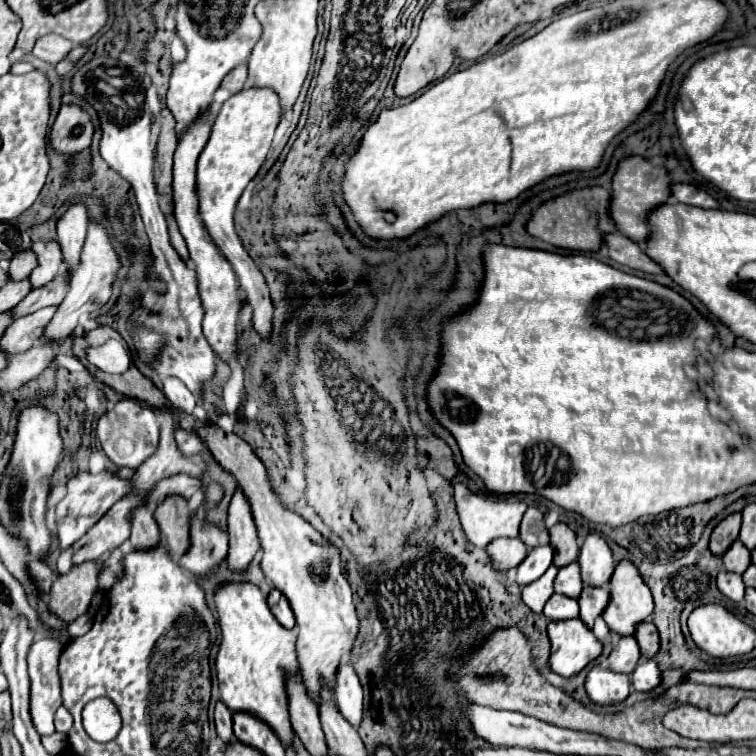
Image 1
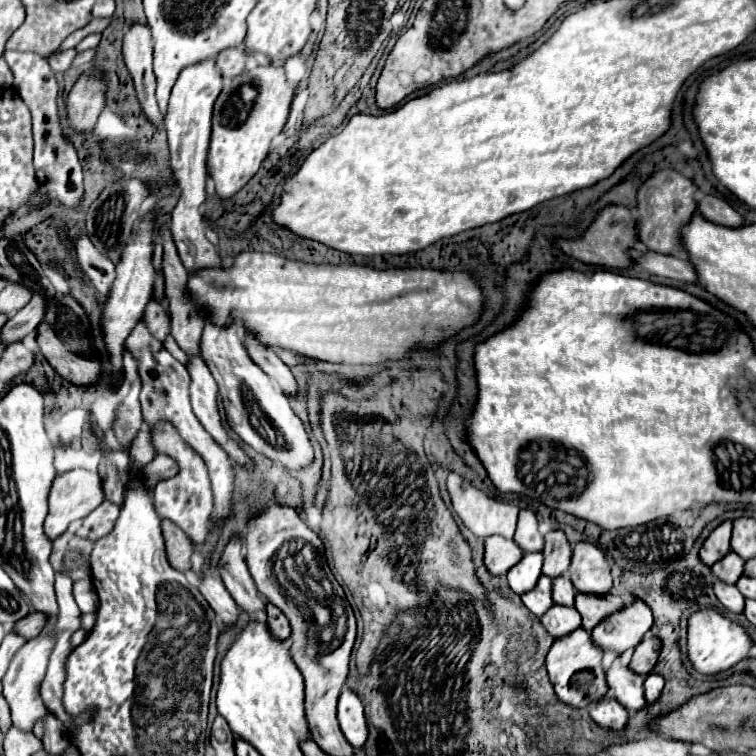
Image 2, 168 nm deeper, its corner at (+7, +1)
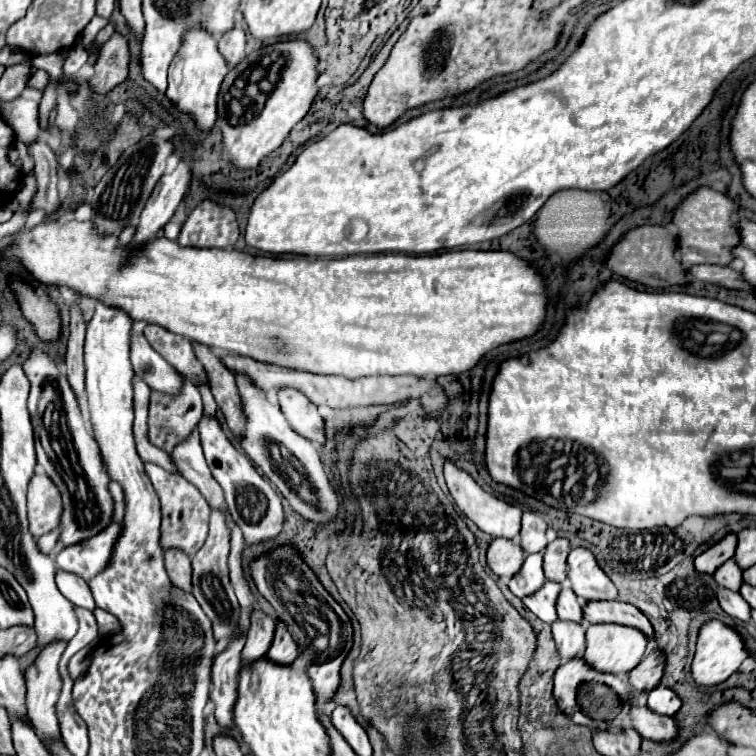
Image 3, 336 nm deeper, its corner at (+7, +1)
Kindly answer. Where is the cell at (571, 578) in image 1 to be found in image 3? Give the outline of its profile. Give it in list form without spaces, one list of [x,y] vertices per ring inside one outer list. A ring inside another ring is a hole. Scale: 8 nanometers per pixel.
[[[563,588],[557,600],[557,614],[567,622],[583,622],[583,608],[571,588]]]

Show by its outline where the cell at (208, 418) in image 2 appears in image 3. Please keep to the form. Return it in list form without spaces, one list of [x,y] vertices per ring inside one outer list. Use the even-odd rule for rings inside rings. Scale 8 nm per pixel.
[[[201,418],[199,422],[199,434],[201,434],[201,446],[205,452],[205,460],[209,464],[209,470],[213,472],[213,478],[219,482],[219,486],[225,492],[225,500],[229,506],[229,512],[233,514],[233,520],[243,530],[247,544],[259,544],[273,540],[283,530],[283,508],[281,498],[273,490],[273,486],[255,470],[253,462],[233,448],[229,438],[223,434],[221,424],[217,418]]]

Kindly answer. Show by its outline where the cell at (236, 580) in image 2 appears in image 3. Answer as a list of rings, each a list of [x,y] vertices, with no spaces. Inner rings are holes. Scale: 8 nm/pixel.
[[[255,610],[251,614],[251,628],[247,634],[245,648],[241,652],[241,664],[249,666],[261,658],[265,658],[267,650],[271,648],[273,634],[275,634],[275,620],[271,620],[263,610]]]

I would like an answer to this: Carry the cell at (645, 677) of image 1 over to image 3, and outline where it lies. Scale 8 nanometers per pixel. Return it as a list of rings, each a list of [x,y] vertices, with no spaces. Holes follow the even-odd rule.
[[[659,686],[649,692],[647,708],[651,708],[651,712],[657,712],[663,716],[675,716],[681,708],[681,698],[673,690]]]

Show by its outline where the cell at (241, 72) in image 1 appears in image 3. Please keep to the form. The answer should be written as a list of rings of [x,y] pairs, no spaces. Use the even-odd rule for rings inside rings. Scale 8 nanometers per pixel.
[[[241,26],[231,28],[219,38],[219,52],[231,64],[239,64],[245,58],[245,30]]]

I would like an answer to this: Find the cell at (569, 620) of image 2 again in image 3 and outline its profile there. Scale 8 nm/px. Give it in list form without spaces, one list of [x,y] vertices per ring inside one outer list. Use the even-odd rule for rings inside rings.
[[[557,620],[553,626],[553,638],[557,642],[557,650],[561,656],[561,662],[581,658],[585,652],[585,628],[577,622],[563,622]]]

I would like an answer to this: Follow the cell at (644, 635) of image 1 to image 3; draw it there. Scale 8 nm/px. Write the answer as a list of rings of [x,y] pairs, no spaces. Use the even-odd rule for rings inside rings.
[[[653,648],[641,660],[641,664],[637,664],[637,668],[631,670],[629,682],[631,682],[633,690],[649,692],[649,690],[657,688],[661,682],[661,676],[663,676],[663,668],[665,668],[665,656],[663,656],[663,652]]]

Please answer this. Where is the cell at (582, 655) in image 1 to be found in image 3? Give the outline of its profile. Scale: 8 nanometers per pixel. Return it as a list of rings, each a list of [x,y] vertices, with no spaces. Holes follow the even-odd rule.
[[[571,660],[567,664],[563,664],[557,672],[555,672],[555,700],[559,710],[569,716],[575,724],[579,726],[587,726],[587,728],[599,728],[597,722],[593,722],[591,718],[587,718],[579,704],[577,704],[577,692],[579,686],[585,684],[587,680],[599,680],[599,682],[621,682],[617,676],[609,676],[609,674],[599,674],[595,670],[591,670],[585,660]]]

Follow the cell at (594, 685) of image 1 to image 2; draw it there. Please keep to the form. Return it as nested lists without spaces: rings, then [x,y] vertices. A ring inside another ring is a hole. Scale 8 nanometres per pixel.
[[[605,696],[605,700],[601,700],[601,704],[593,704],[591,708],[591,718],[605,728],[613,728],[619,730],[627,724],[627,710],[623,708],[623,704],[617,702],[617,698],[609,698]]]

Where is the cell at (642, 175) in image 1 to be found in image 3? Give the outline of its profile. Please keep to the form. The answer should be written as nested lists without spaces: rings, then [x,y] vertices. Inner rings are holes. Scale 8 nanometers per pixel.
[[[699,188],[685,202],[681,202],[673,218],[673,224],[679,228],[679,252],[677,252],[679,262],[687,268],[695,264],[719,264],[719,266],[737,264],[737,258],[731,254],[731,250],[741,244],[737,236],[737,224],[733,222],[735,210],[737,204],[731,198],[711,188]]]

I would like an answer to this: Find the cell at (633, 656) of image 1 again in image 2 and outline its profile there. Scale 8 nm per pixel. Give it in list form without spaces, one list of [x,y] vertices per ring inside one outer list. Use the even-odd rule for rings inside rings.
[[[617,656],[607,670],[607,684],[609,694],[615,696],[627,710],[635,712],[647,704],[643,698],[643,676],[631,672],[629,666],[625,666],[623,656]]]

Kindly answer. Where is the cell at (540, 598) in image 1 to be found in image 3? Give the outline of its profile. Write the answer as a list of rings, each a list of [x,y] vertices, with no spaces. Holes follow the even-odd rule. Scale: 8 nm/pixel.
[[[545,582],[545,586],[535,592],[533,596],[525,598],[523,604],[535,614],[539,616],[543,622],[547,624],[553,624],[557,620],[557,612],[555,612],[555,602],[557,602],[557,596],[561,592],[561,584],[557,582]]]

